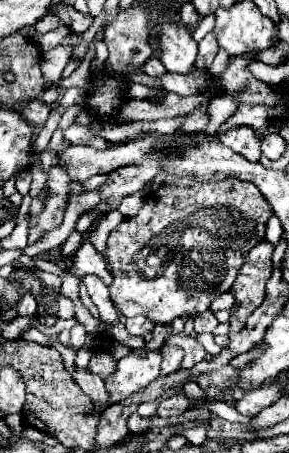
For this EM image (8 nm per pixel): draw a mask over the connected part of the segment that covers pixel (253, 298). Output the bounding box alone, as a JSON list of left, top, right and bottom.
[229,239,273,333]

